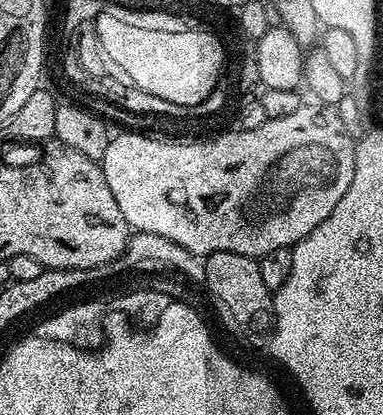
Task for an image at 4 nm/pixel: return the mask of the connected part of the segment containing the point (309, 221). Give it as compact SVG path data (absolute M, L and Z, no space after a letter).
M300 104L297 112L292 112L289 116L281 116L280 118L269 118L263 121L261 128L249 128L243 130L234 128L223 134L220 138L215 138L212 142L203 142L207 140L172 140L167 136L148 136L143 132L119 132L112 137L109 148L105 148L105 156L101 163L103 167L103 175L105 176L105 184L109 184L109 189L113 192L113 200L117 200L117 208L121 208L121 216L125 216L128 227L135 232L153 232L153 236L165 236L165 240L173 240L173 244L181 244L181 248L185 248L189 252L200 256L206 256L213 253L215 250L221 252L241 252L241 256L249 256L253 259L261 259L269 252L277 252L278 250L286 250L293 248L305 236L309 236L309 232L313 232L313 228L317 228L317 224L321 224L321 220L325 220L325 216L329 216L329 212L333 212L333 208L337 208L337 204L341 200L341 196L345 196L345 192L349 188L349 180L353 180L353 172L355 171L355 147L357 145L356 139L350 138L346 134L345 128L342 127L341 120L338 118L336 111L326 104L311 104L315 106L307 106L307 104Z

